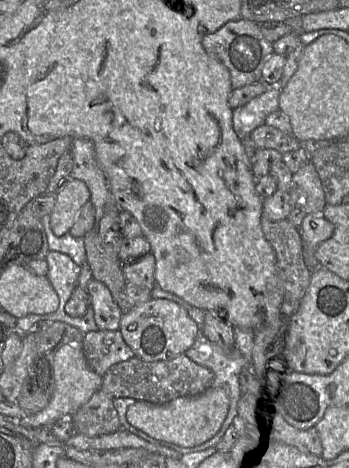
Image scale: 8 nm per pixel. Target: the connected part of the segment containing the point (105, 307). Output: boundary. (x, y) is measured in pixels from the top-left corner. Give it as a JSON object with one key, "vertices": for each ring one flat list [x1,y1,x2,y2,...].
{"vertices":[[92,278,88,283,87,292,98,329,118,330,122,311,109,288,104,283]]}

